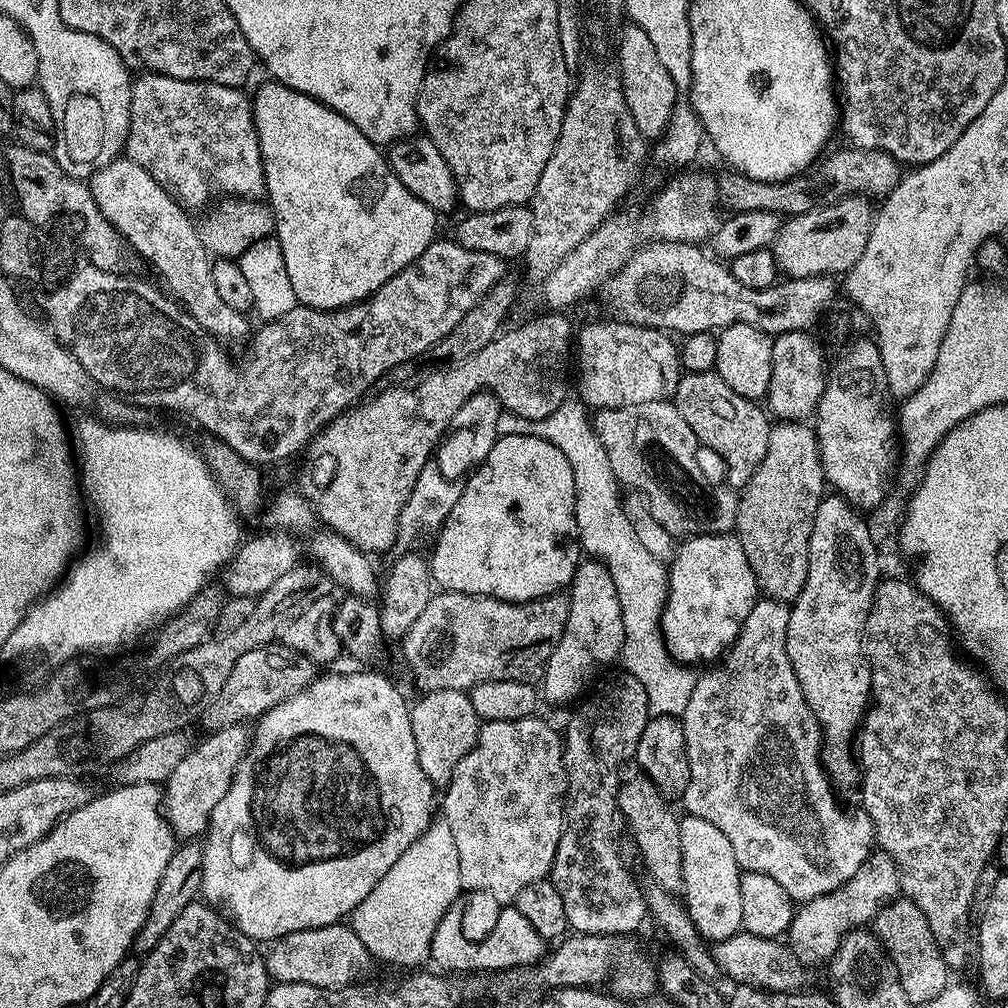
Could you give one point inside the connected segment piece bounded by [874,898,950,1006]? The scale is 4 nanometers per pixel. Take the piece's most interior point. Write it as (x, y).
(899, 925)

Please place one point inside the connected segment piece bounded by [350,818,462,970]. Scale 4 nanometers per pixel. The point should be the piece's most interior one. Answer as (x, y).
(396, 921)

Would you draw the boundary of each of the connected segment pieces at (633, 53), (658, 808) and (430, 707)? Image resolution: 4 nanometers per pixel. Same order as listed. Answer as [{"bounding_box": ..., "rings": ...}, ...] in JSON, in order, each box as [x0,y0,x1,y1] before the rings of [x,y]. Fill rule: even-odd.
[{"bounding_box":[616,22,678,142],"rings":[[[628,22],[621,27],[616,37],[616,57],[620,63],[622,90],[626,106],[630,110],[630,118],[634,118],[634,126],[638,126],[645,141],[655,142],[667,130],[670,114],[676,105],[678,93],[674,78],[666,74],[666,66],[662,66],[649,36],[637,24]]]},{"bounding_box":[616,774,684,894],"rings":[[[635,774],[623,781],[616,801],[620,806],[620,813],[624,815],[627,831],[632,832],[632,840],[640,851],[640,860],[652,878],[651,883],[662,890],[673,894],[679,893],[684,886],[682,878],[682,830],[681,817],[671,808],[669,797],[663,796],[643,774]]]},{"bounding_box":[408,690,482,786],"rings":[[[434,690],[419,698],[421,700],[408,709],[410,730],[414,730],[414,746],[418,746],[418,766],[422,766],[422,772],[434,786],[444,786],[452,779],[458,762],[462,762],[469,750],[476,747],[482,721],[468,692]]]}]

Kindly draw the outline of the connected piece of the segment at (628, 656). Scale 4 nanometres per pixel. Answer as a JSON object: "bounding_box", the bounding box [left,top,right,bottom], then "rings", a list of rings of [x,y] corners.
{"bounding_box":[497,400,697,717],"rings":[[[567,400],[553,414],[534,420],[506,410],[499,416],[497,435],[540,437],[558,446],[558,450],[566,455],[574,473],[577,539],[587,555],[607,566],[618,591],[623,626],[620,664],[627,675],[638,679],[645,687],[648,711],[652,716],[681,717],[696,685],[697,673],[689,665],[674,659],[664,644],[660,620],[668,596],[668,568],[643,545],[630,518],[626,517],[619,480],[592,425],[587,407],[578,400]]]}

